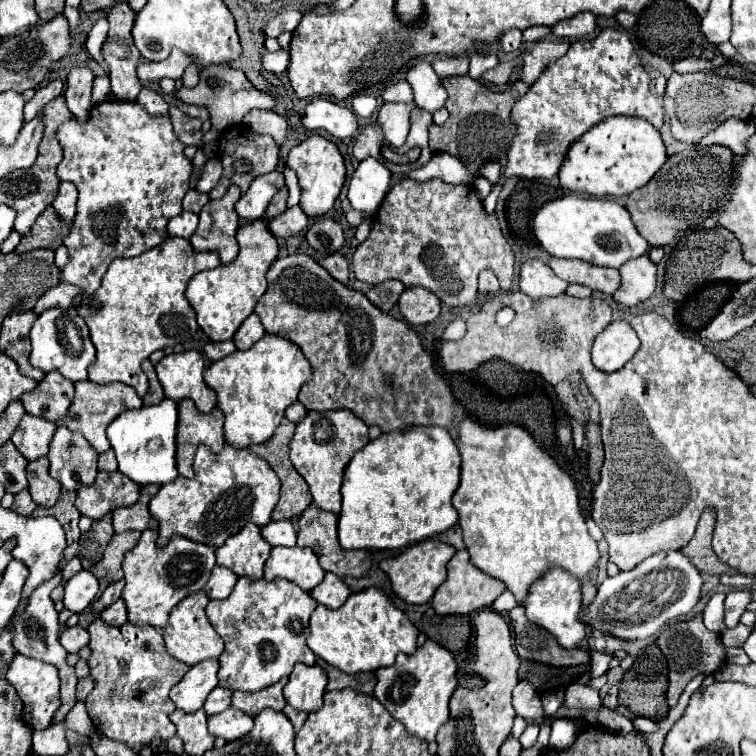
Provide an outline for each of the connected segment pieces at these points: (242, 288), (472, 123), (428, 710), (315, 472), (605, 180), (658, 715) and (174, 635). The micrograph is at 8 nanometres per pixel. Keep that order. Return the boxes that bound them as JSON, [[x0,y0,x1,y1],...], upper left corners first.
[[186,220,278,342],[430,76,528,172],[374,640,458,742],[290,410,368,512],[560,116,666,196],[618,642,668,722],[164,592,224,666]]

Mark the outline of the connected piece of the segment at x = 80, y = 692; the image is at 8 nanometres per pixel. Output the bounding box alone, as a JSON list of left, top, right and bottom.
[76,677,94,701]

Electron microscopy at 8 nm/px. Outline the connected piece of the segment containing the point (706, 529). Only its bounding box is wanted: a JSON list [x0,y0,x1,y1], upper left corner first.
[684,508,734,574]

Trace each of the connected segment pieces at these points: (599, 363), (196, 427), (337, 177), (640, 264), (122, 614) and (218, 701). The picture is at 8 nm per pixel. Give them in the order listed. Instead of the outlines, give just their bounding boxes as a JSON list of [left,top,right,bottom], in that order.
[[592,322,640,372],[176,400,224,478],[286,134,346,218],[612,258,656,306],[100,600,126,626],[204,686,232,714]]

